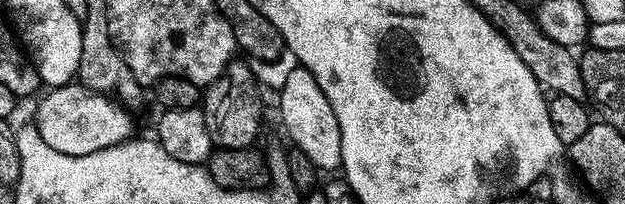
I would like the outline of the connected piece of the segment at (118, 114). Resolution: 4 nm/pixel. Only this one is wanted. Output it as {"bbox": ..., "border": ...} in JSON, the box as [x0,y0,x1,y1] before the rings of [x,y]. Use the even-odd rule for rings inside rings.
{"bbox":[35,84,134,156],"border":[[[80,84],[55,86],[48,93],[37,106],[35,125],[43,140],[51,144],[55,152],[63,152],[67,156],[87,156],[134,137],[133,118],[129,115],[132,113],[110,95],[88,90]]]}

